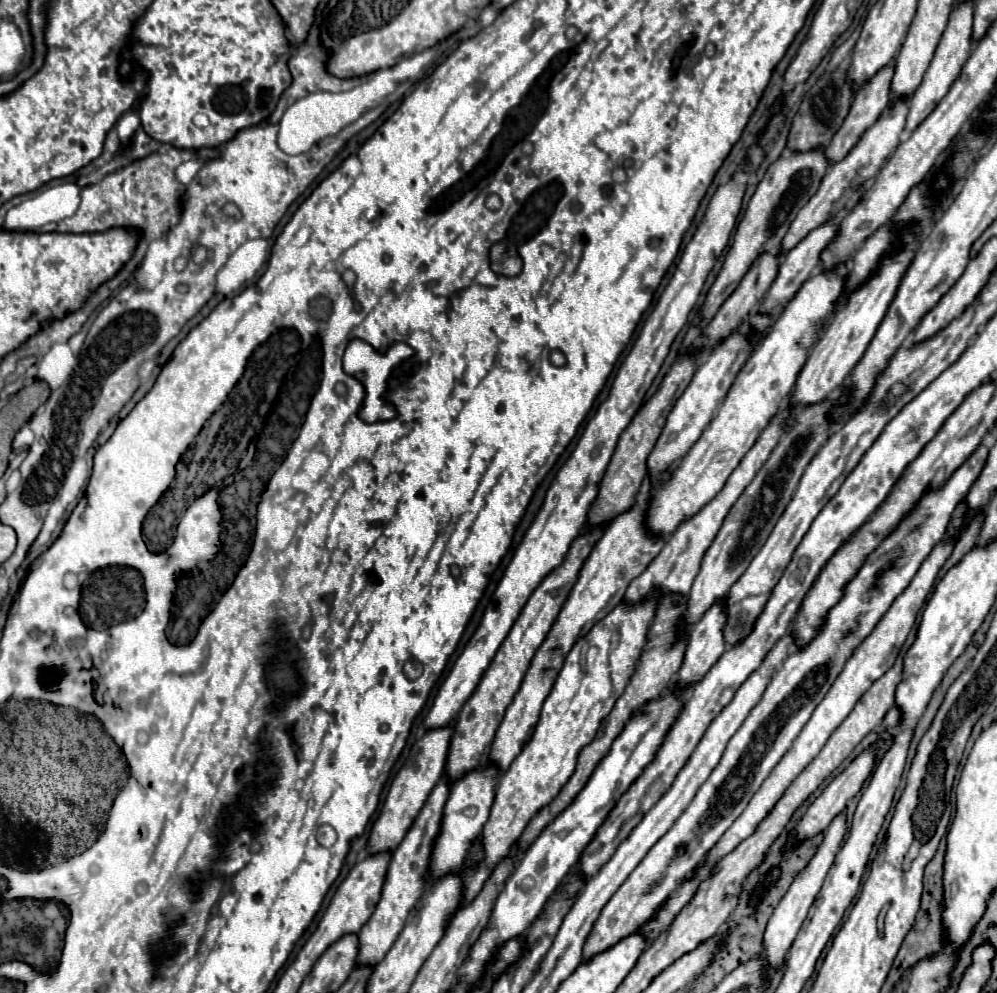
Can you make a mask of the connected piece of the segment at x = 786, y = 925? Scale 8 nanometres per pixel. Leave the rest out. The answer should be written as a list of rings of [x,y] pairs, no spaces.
[[[841,813],[841,815],[837,815],[837,817],[833,819],[833,823],[829,825],[829,829],[825,831],[825,839],[823,839],[821,847],[817,849],[815,857],[813,857],[813,859],[809,861],[809,865],[797,875],[797,879],[793,881],[793,885],[789,887],[789,891],[787,891],[785,897],[781,899],[779,907],[773,911],[773,915],[771,915],[771,919],[769,919],[769,925],[767,925],[767,929],[765,929],[765,941],[763,941],[765,949],[763,949],[763,953],[761,953],[761,955],[767,959],[767,963],[769,963],[769,967],[763,971],[767,977],[771,975],[771,971],[775,971],[775,969],[785,961],[787,951],[789,951],[789,947],[791,947],[791,943],[793,943],[793,939],[795,939],[795,935],[797,935],[797,931],[801,929],[801,925],[803,925],[803,921],[805,921],[805,917],[807,917],[807,911],[809,911],[809,907],[813,905],[813,901],[815,901],[815,897],[817,897],[821,885],[823,885],[823,879],[825,879],[825,875],[827,875],[827,871],[829,871],[829,867],[831,867],[831,863],[833,863],[833,859],[835,859],[835,855],[837,855],[837,851],[839,851],[839,847],[841,847],[841,841],[843,841],[845,833],[847,833],[845,813]]]

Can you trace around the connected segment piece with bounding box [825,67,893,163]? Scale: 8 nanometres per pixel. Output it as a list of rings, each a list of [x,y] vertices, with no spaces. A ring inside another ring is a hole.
[[[885,67],[879,71],[867,85],[859,87],[851,111],[841,125],[841,129],[835,133],[831,145],[825,149],[825,157],[829,163],[839,163],[847,157],[847,153],[855,147],[859,137],[879,119],[879,115],[887,109],[889,103],[889,85],[891,85],[893,67]]]

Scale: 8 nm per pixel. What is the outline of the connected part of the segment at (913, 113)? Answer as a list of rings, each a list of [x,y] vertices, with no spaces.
[[[973,1],[963,3],[963,5],[955,5],[951,15],[949,15],[949,23],[947,29],[941,37],[941,43],[935,51],[935,57],[923,77],[923,83],[917,87],[913,99],[909,101],[909,115],[907,115],[907,123],[905,123],[905,131],[911,133],[919,127],[919,123],[923,123],[929,113],[937,107],[937,103],[947,95],[947,91],[951,89],[951,85],[955,83],[955,79],[959,77],[963,65],[967,63],[971,49],[973,49],[973,39],[971,39],[971,25],[973,25]]]

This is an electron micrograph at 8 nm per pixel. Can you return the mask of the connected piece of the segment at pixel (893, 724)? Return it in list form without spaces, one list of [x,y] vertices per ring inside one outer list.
[[[893,705],[893,707],[887,711],[885,719],[883,719],[883,727],[893,731],[893,729],[897,729],[899,721],[901,721],[901,711],[899,711],[899,707],[897,707],[897,705]]]

